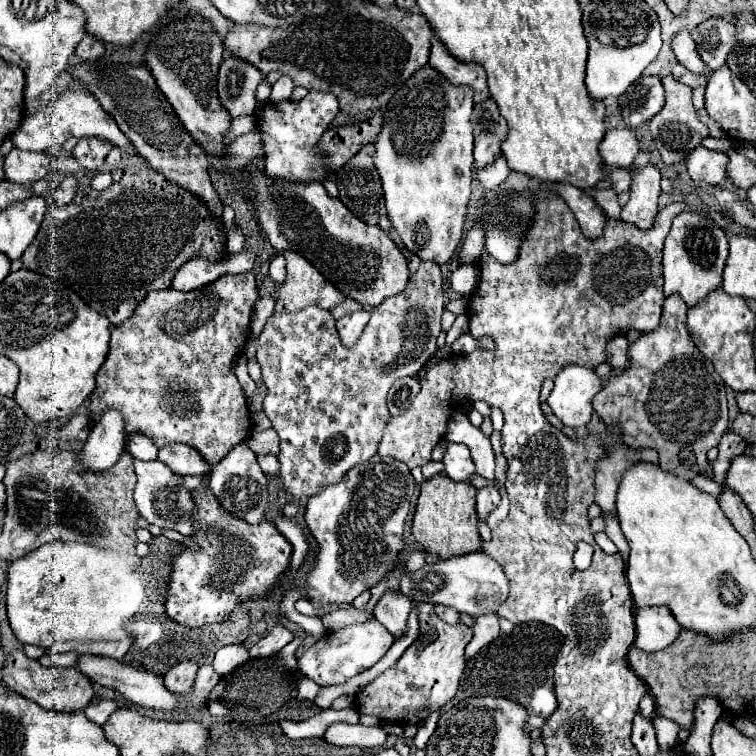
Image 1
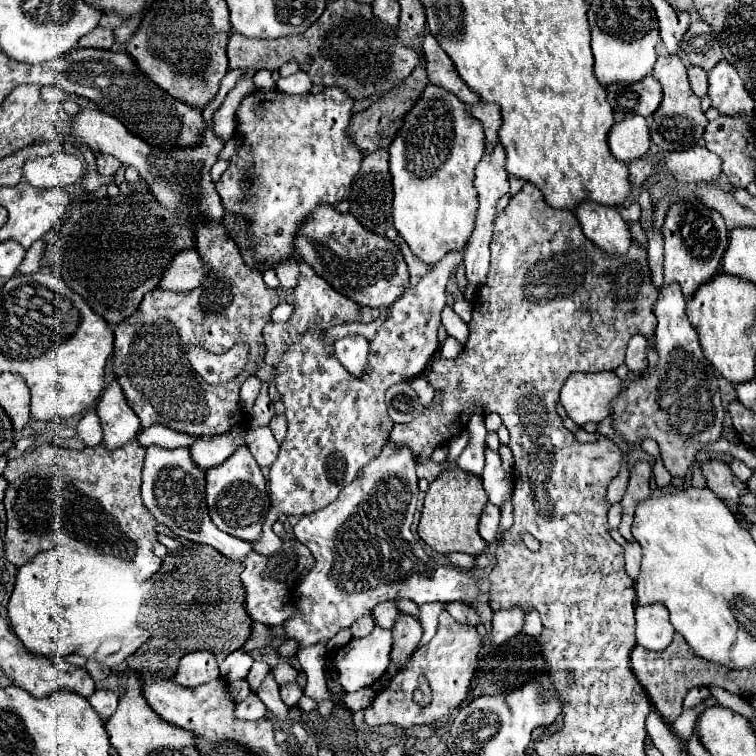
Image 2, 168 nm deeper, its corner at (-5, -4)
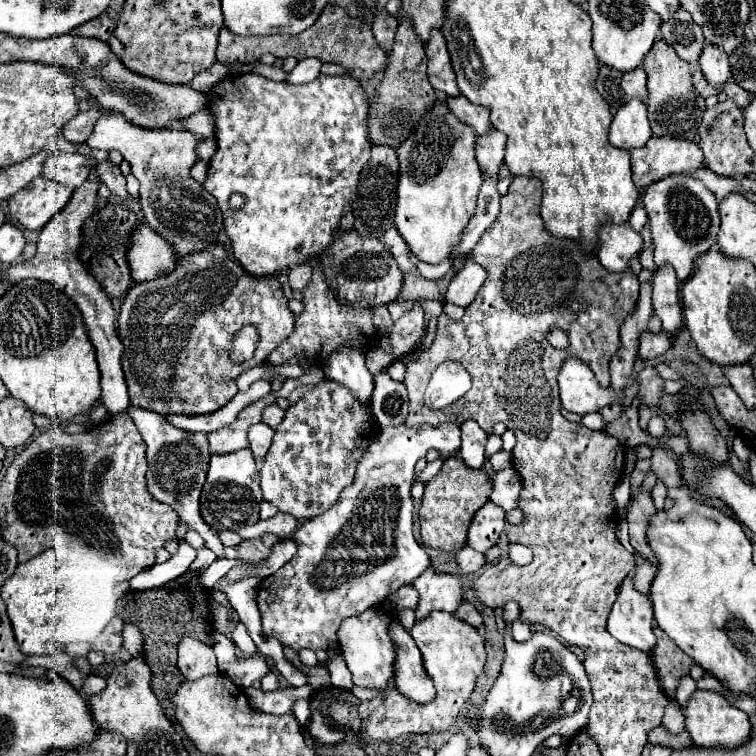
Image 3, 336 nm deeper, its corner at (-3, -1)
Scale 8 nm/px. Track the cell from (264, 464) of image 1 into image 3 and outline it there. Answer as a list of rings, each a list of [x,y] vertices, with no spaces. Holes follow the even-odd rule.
[[[257,423],[249,429],[249,443],[251,443],[251,451],[255,457],[265,457],[265,453],[271,447],[273,433],[275,431],[265,423]]]

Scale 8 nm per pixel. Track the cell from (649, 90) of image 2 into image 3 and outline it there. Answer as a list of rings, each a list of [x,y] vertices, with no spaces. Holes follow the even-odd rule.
[[[601,65],[597,77],[597,91],[611,105],[611,109],[617,111],[633,97],[647,101],[647,75],[643,67],[635,67],[633,71],[621,73],[617,69]]]

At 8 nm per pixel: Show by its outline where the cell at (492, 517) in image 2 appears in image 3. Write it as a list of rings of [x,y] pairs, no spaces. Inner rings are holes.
[[[487,501],[471,521],[467,533],[467,545],[473,547],[475,551],[485,553],[497,543],[503,529],[505,529],[505,511],[493,501]]]

